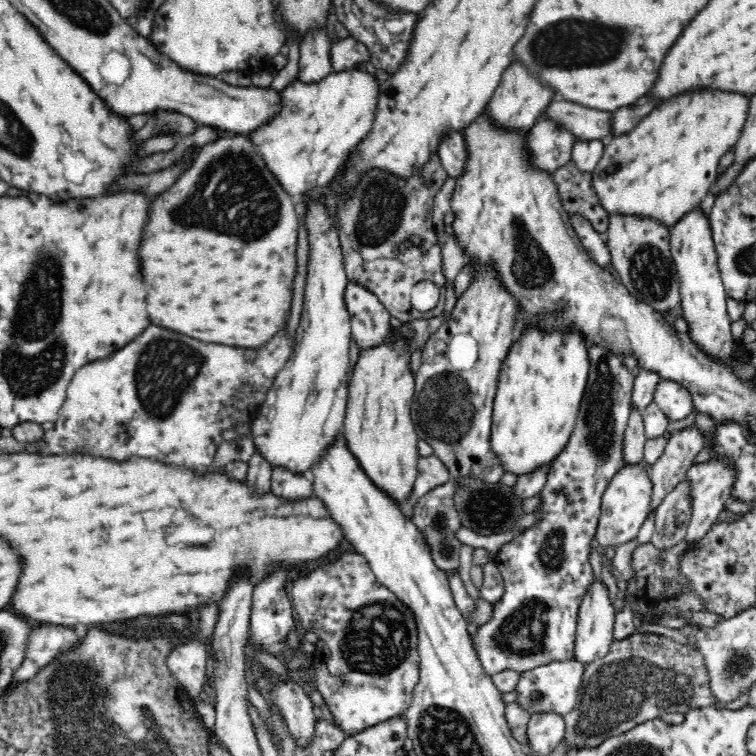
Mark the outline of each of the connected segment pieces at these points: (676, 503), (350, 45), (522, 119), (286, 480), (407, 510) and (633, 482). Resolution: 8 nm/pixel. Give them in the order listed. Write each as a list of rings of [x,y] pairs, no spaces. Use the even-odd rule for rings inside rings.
[[[682,480],[670,494],[664,496],[655,511],[655,531],[651,543],[660,550],[667,550],[685,540],[691,512],[690,485],[687,480]]]
[[[350,36],[332,43],[330,61],[334,72],[370,68],[370,53],[366,45]]]
[[[514,59],[508,69],[502,74],[499,86],[487,105],[488,117],[500,128],[528,133],[542,116],[544,110],[548,108],[548,104],[552,104],[556,99],[556,93],[552,89],[548,89],[542,79],[532,75],[528,69],[524,69]]]
[[[272,468],[271,492],[284,500],[298,500],[314,496],[311,477],[307,474],[296,474],[287,468]]]
[[[434,454],[420,457],[417,471],[418,474],[414,480],[414,488],[410,492],[410,498],[401,506],[401,513],[404,518],[413,515],[414,505],[421,496],[437,486],[446,484],[452,478],[447,466]]]
[[[646,462],[638,464],[622,464],[622,470],[612,476],[608,482],[608,488],[601,498],[601,513],[597,524],[596,540],[602,547],[620,546],[637,538],[638,532],[650,513],[653,484],[648,476],[648,470],[644,469]]]

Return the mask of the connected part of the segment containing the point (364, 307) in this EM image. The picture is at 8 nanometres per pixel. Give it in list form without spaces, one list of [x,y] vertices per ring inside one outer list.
[[[348,282],[344,298],[351,320],[351,339],[360,350],[366,350],[372,346],[388,345],[393,340],[392,324],[395,321],[375,294],[357,282]]]

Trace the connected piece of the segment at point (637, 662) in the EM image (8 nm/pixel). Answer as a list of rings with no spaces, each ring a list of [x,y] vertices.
[[[634,634],[622,642],[614,641],[604,658],[590,662],[583,674],[581,692],[577,704],[563,717],[565,722],[566,750],[582,746],[600,746],[604,740],[628,732],[640,723],[660,718],[666,712],[686,714],[693,709],[715,706],[716,697],[710,689],[708,669],[704,657],[690,644],[679,644],[665,637]]]

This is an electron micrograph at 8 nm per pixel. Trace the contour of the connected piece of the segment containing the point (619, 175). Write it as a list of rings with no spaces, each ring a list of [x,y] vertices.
[[[703,89],[700,90],[698,94],[678,96],[678,98],[672,98],[672,100],[664,102],[664,104],[660,104],[660,106],[658,106],[656,110],[652,110],[644,120],[640,120],[630,133],[607,139],[603,155],[598,161],[596,168],[591,173],[593,189],[600,199],[600,205],[604,207],[604,211],[606,211],[610,217],[613,215],[652,217],[654,221],[658,221],[660,224],[669,228],[674,226],[674,224],[680,221],[686,214],[698,209],[703,198],[706,198],[706,194],[708,194],[708,188],[710,188],[717,179],[716,174],[718,174],[720,158],[732,150],[739,140],[743,126],[745,125],[745,120],[749,114],[749,104],[750,98],[740,95],[740,93],[724,93],[724,91],[714,91],[714,89]]]

